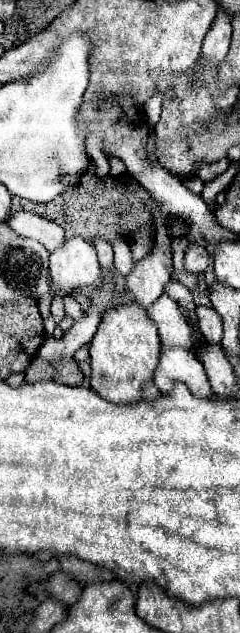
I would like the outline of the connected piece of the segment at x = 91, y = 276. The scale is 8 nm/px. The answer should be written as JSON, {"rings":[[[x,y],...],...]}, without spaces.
{"rings":[[[69,238],[63,242],[61,248],[51,252],[49,270],[53,284],[63,294],[87,286],[99,288],[103,278],[95,248],[83,238]]]}

